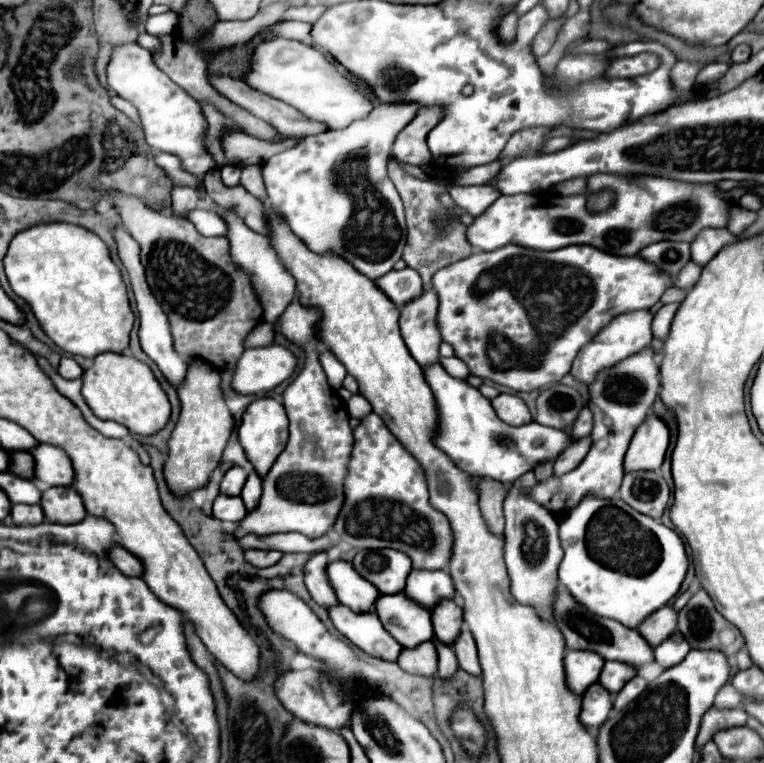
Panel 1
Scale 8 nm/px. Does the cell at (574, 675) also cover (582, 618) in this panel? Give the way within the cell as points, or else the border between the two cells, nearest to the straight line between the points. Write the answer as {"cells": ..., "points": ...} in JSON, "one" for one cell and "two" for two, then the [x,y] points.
{"cells":"two","points":[[567,650],[588,650],[591,652],[596,652],[599,653],[599,656],[602,656],[603,660],[606,661]]}

